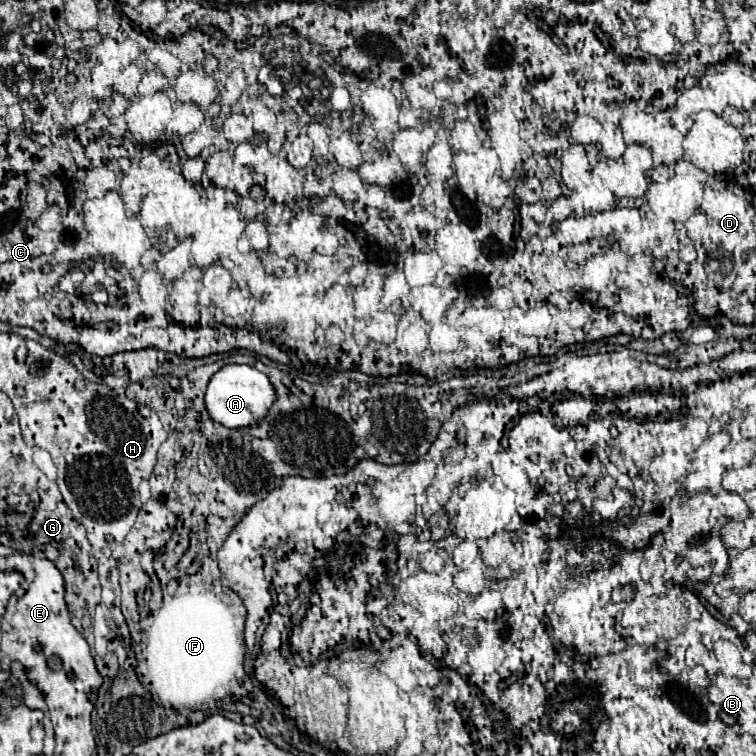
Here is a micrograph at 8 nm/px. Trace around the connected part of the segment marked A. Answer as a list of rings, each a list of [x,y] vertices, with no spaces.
[[[228,364],[220,368],[206,390],[206,410],[210,418],[226,428],[248,428],[260,424],[276,400],[276,390],[266,374],[246,364]]]

